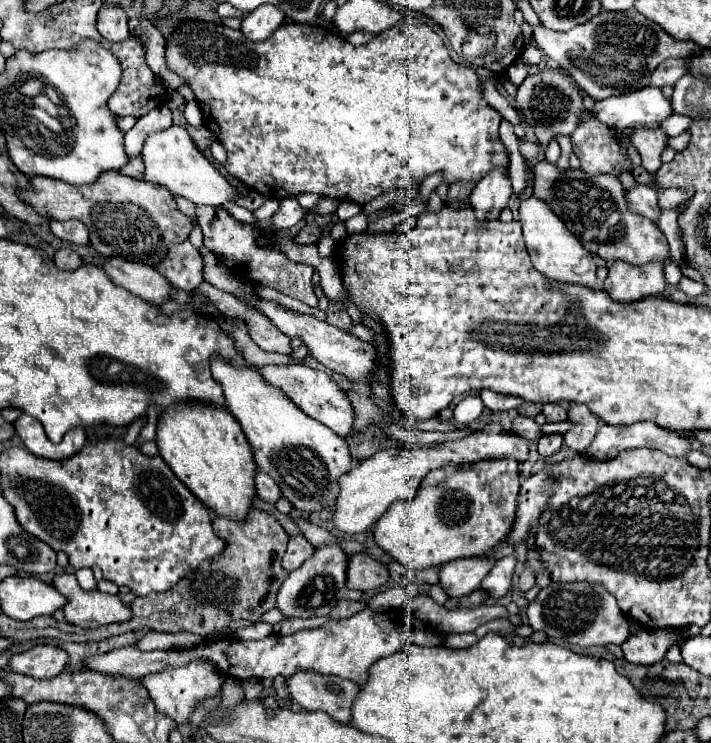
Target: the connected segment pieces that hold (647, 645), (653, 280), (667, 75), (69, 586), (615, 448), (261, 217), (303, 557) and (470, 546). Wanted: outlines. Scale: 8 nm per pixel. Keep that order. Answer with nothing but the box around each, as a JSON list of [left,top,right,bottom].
[[620,630,672,664],[604,260,666,302],[650,60,686,88],[52,574,130,628],[578,422,690,462],[252,200,280,222],[282,536,314,572],[374,458,520,568]]

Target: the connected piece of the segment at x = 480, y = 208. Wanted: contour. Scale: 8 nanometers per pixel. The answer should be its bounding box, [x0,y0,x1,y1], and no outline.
[470,166,512,220]

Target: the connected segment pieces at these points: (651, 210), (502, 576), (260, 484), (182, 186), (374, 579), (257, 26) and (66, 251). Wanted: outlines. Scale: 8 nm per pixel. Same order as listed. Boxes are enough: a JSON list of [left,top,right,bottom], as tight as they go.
[[626,186,662,222],[482,556,516,598],[254,472,282,502],[142,126,238,206],[348,554,388,591],[242,4,286,40],[54,248,82,270]]

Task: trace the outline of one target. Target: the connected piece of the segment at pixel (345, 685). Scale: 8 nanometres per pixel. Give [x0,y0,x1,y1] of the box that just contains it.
[286,672,358,724]

